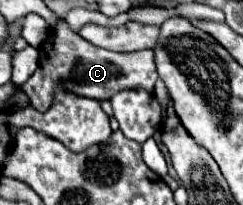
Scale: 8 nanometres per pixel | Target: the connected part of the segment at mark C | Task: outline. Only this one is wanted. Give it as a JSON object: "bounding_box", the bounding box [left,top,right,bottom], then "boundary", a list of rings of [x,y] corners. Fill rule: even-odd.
{"bounding_box":[22,21,156,113],"boundary":[[[58,21],[50,27],[48,39],[42,43],[40,63],[34,75],[22,83],[22,91],[30,97],[30,103],[40,113],[48,111],[50,103],[54,101],[54,93],[62,87],[74,95],[90,97],[90,99],[110,99],[116,91],[122,89],[136,89],[144,87],[146,91],[154,91],[156,81],[156,65],[152,51],[134,51],[134,53],[116,53],[102,47],[96,47],[74,33],[64,21]]]}

